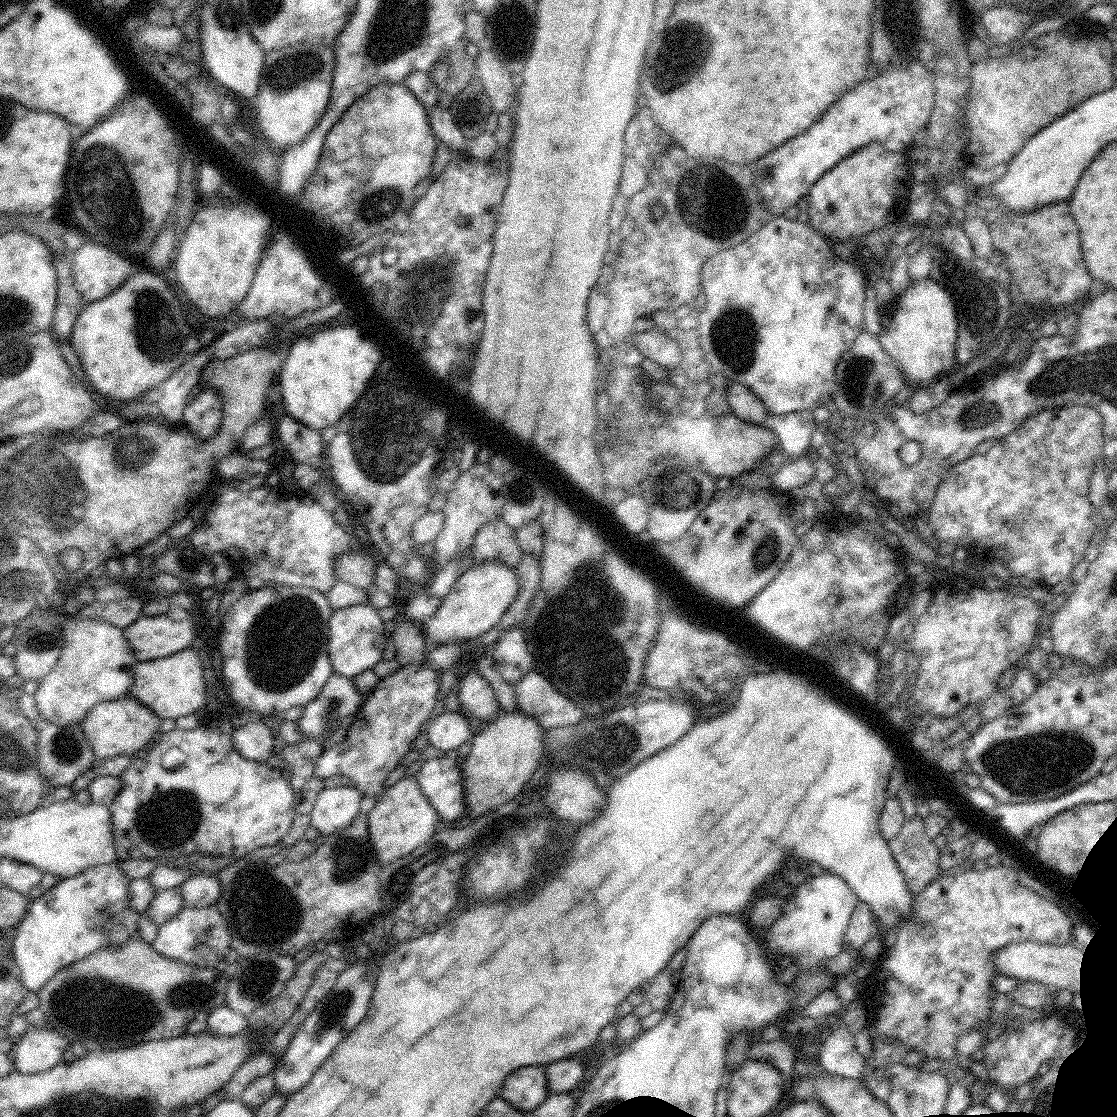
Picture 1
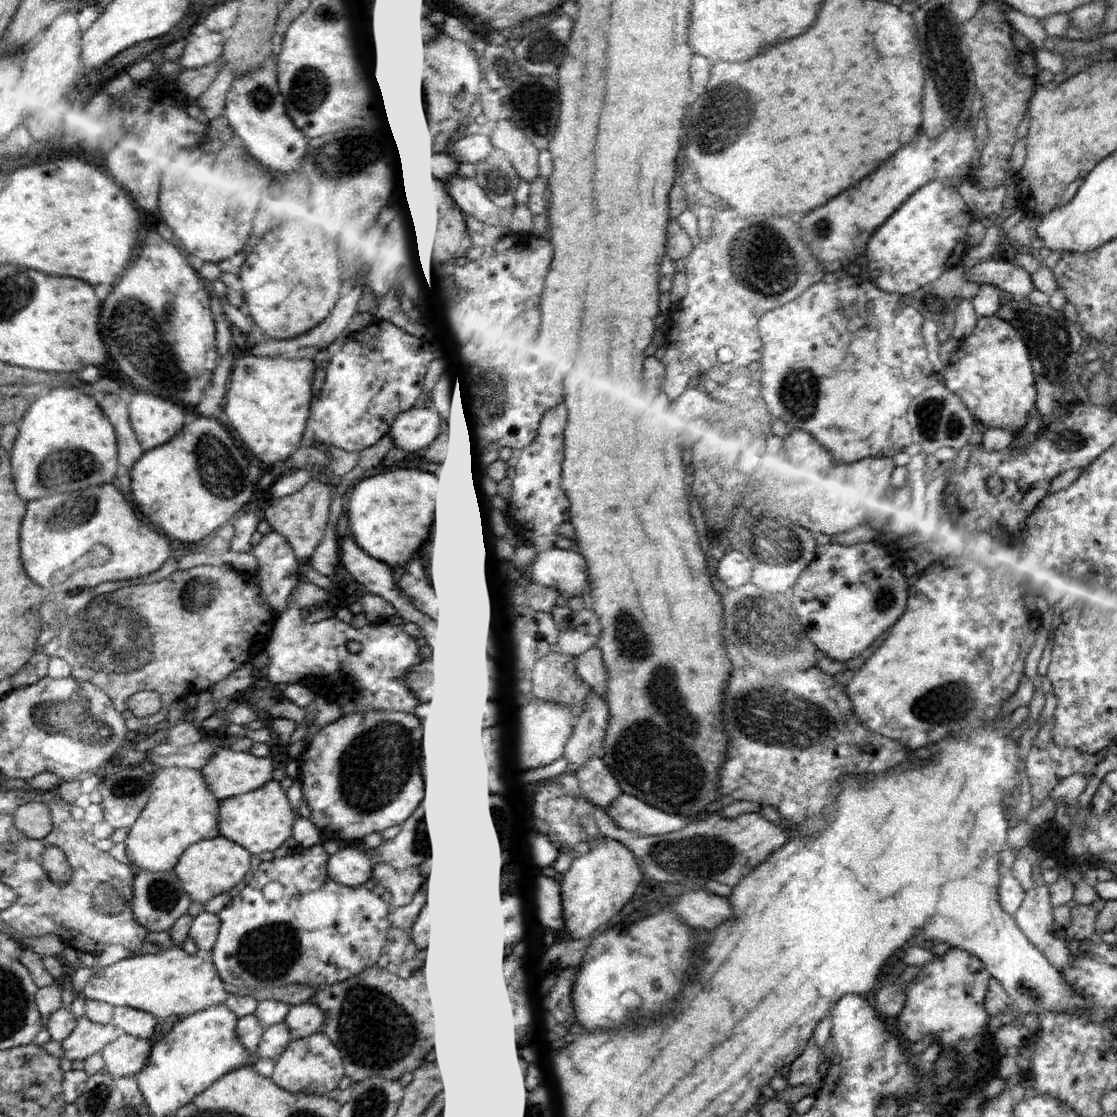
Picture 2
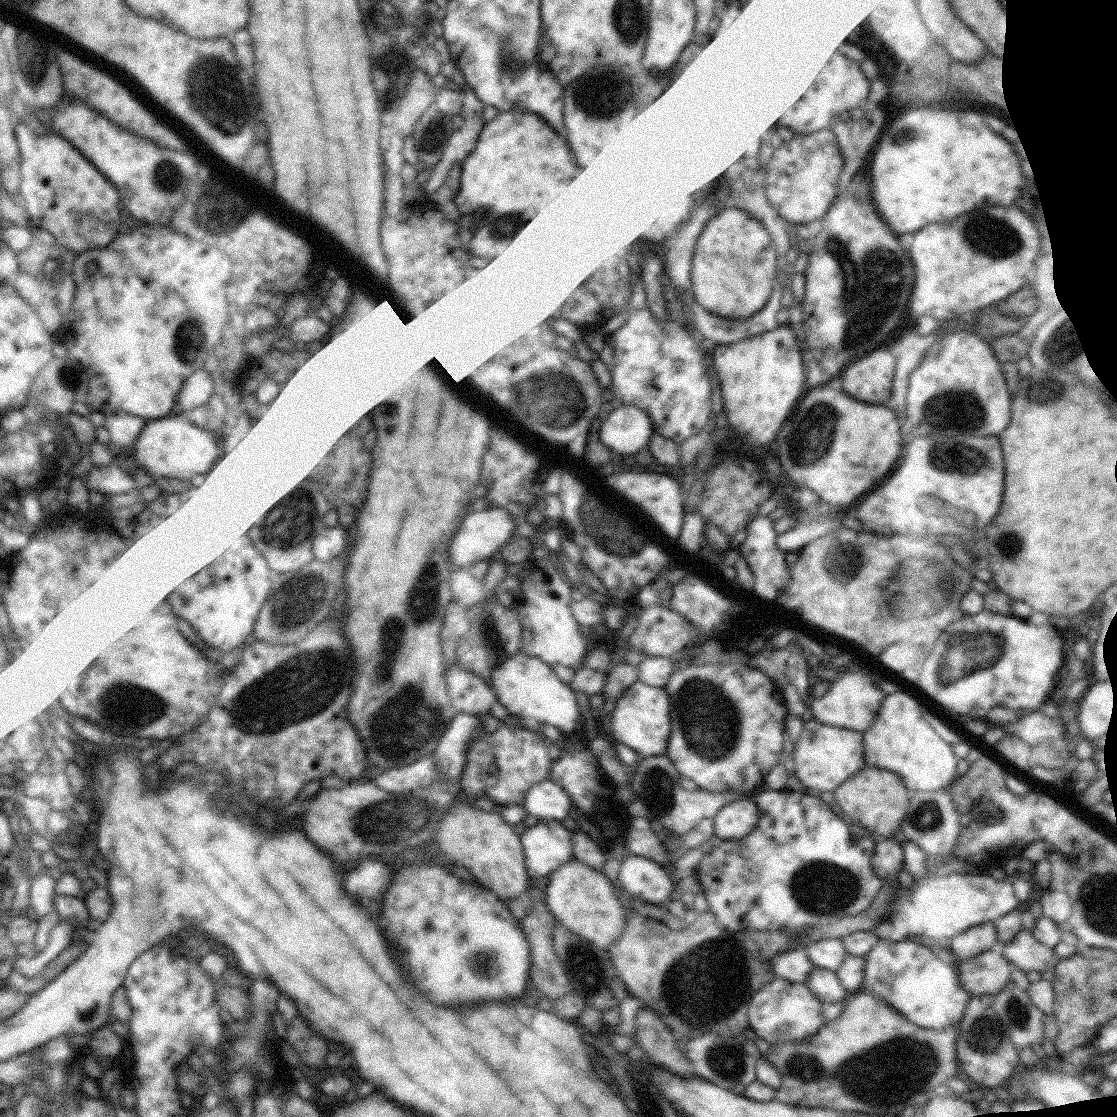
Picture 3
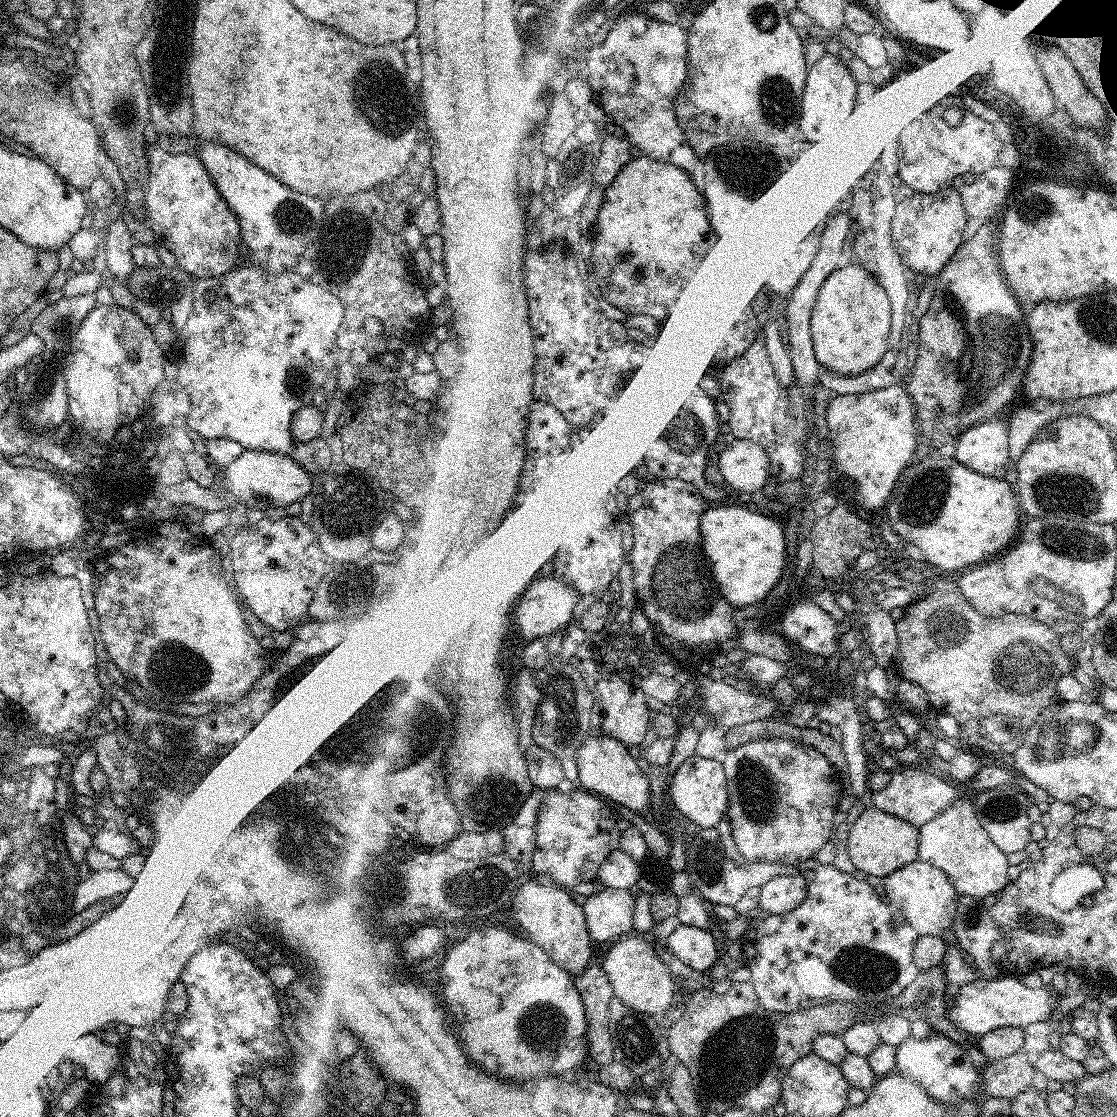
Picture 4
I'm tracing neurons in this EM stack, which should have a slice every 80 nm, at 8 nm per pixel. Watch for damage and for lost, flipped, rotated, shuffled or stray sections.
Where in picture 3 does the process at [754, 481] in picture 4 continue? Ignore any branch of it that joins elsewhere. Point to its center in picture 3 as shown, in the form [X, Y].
[623, 430]

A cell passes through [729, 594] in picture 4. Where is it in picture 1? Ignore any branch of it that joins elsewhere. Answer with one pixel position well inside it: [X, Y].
[327, 373]

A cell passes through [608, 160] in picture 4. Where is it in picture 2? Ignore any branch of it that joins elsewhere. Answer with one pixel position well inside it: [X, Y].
[471, 199]

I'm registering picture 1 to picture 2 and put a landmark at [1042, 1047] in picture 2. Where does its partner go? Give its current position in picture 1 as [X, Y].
[899, 979]

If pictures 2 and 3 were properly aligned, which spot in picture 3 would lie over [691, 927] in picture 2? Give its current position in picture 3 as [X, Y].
[397, 892]

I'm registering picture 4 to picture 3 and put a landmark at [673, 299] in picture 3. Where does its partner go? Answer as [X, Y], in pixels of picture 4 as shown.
[793, 341]

